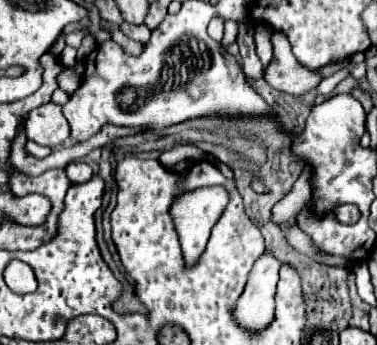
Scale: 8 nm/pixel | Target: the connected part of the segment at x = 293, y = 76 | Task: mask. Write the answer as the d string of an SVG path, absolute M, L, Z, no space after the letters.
M272 33L272 45L274 45L274 57L266 67L266 75L264 75L270 87L284 91L292 97L302 97L304 93L320 85L324 77L296 63L296 57L290 51L288 39L282 33Z

